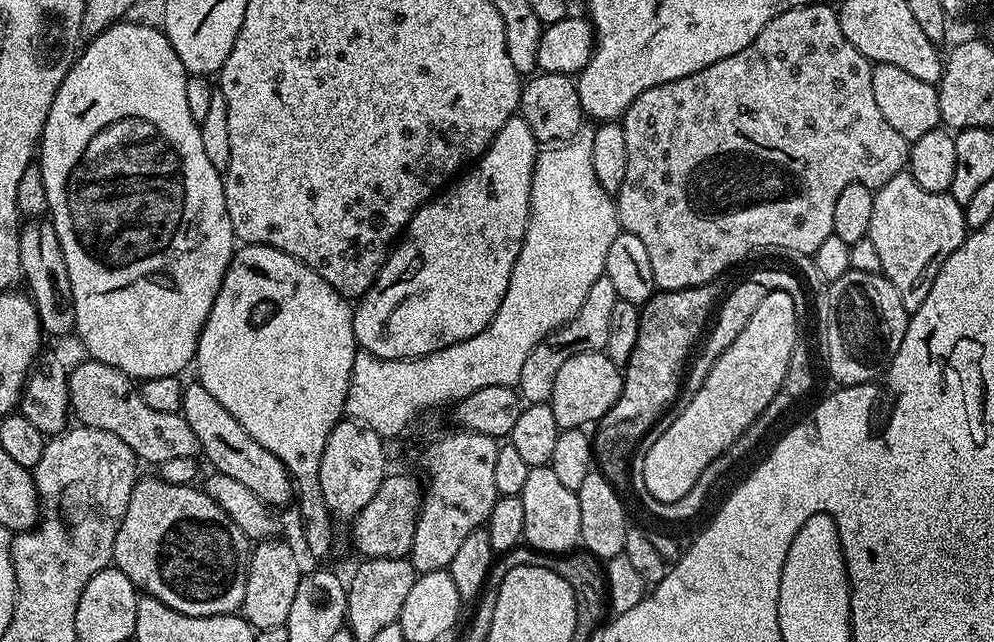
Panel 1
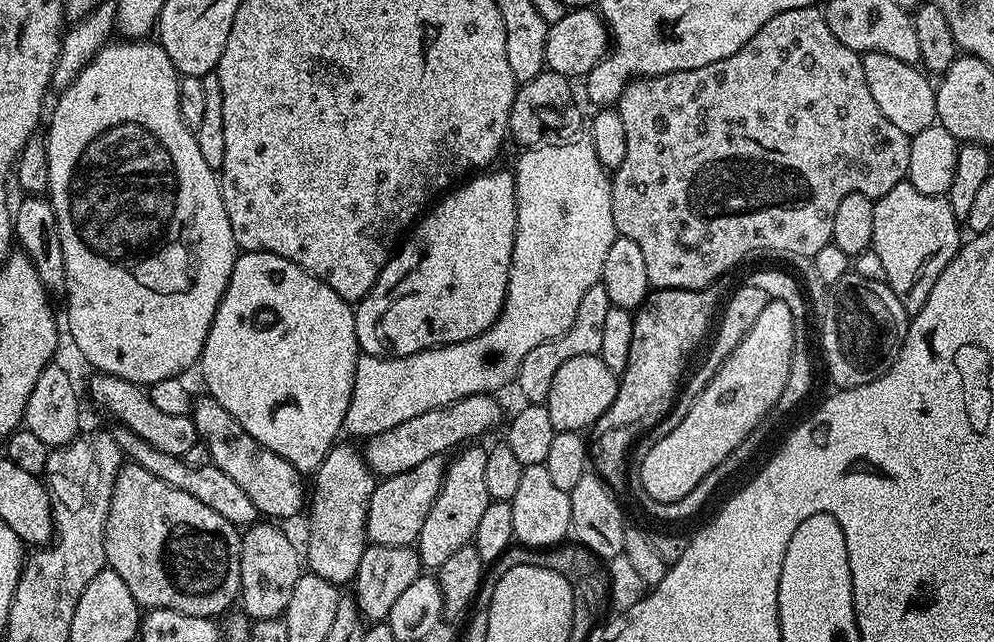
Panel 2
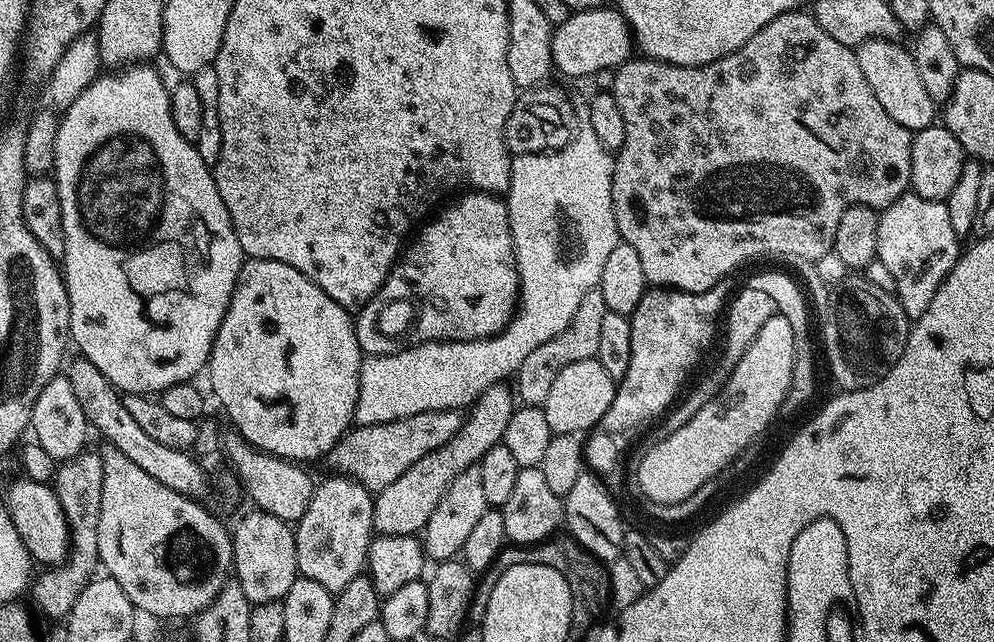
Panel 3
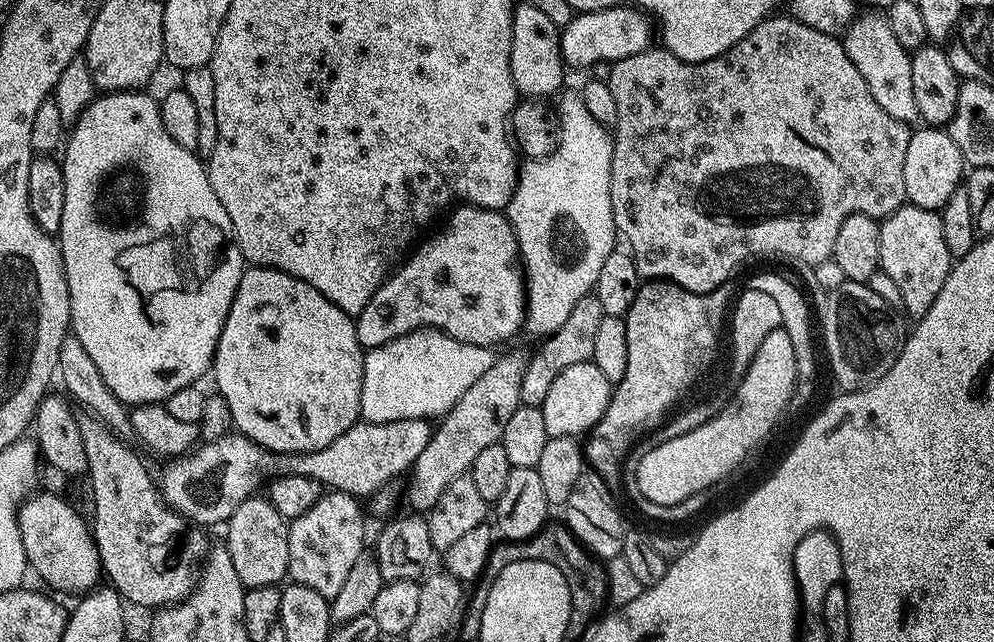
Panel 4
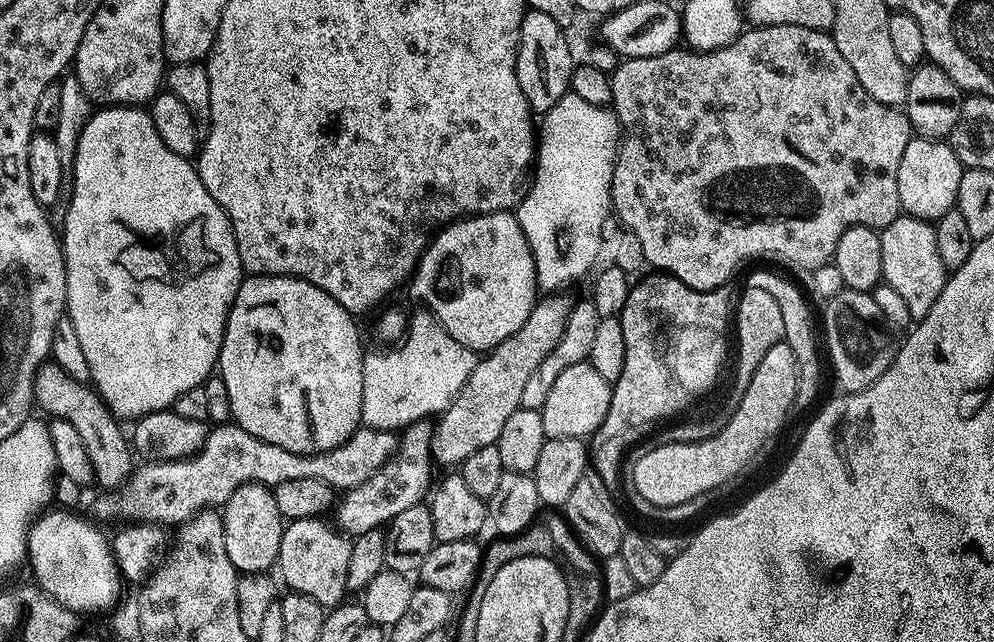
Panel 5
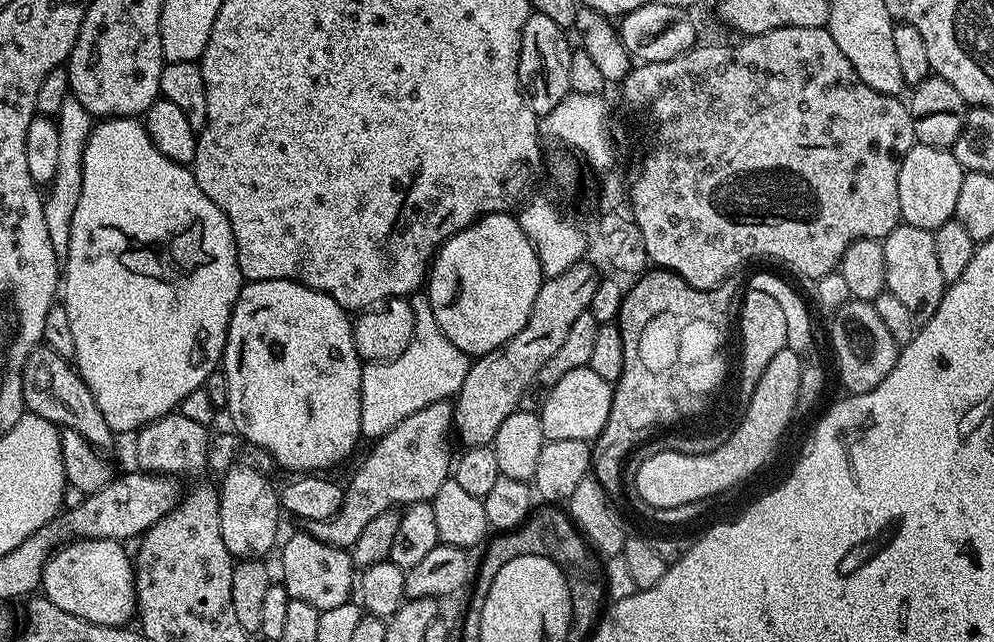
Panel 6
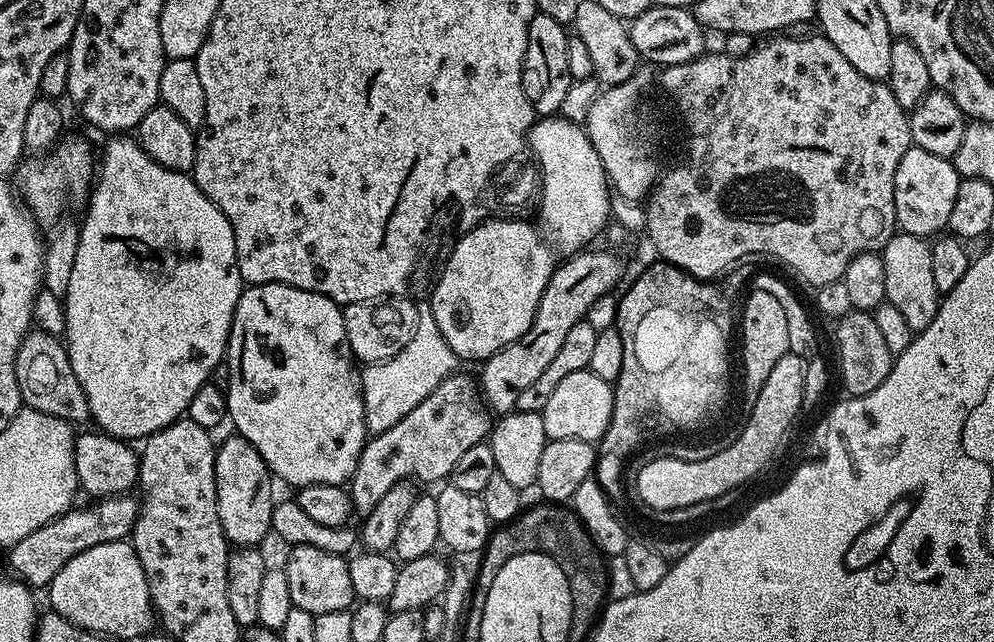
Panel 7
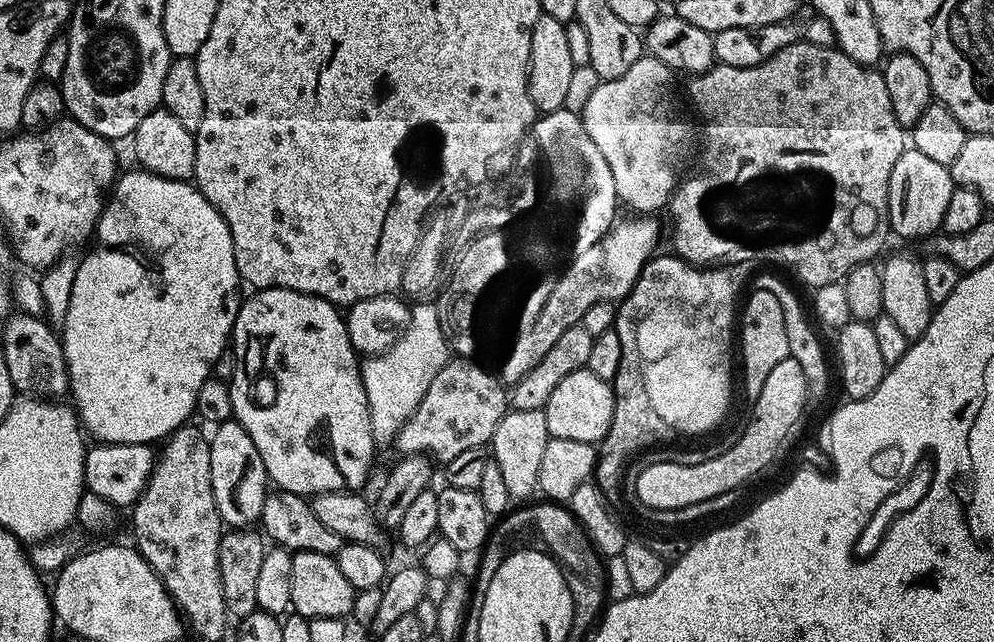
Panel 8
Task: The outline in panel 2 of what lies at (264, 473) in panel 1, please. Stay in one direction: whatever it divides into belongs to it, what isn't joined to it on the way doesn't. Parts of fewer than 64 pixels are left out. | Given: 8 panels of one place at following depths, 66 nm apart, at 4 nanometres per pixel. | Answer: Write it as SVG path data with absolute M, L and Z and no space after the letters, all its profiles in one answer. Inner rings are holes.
M201 396L201 400L199 397L193 403L191 417L197 437L210 450L211 463L250 497L261 517L285 522L300 511L303 513L306 508L306 480L302 473L290 466L286 458L274 454L274 450L266 450L266 446L250 438L250 434L242 430L240 423L213 396Z

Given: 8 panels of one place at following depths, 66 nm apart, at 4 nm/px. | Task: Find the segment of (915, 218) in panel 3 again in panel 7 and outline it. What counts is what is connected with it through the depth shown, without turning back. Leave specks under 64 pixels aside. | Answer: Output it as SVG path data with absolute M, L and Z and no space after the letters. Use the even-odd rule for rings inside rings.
M897 231L891 236L882 249L886 266L884 299L887 303L897 307L914 334L926 330L926 326L930 326L930 322L934 322L940 309L942 294L938 290L938 286L934 286L934 274L932 273L932 263L930 263L931 253L931 243L925 237L901 231Z

